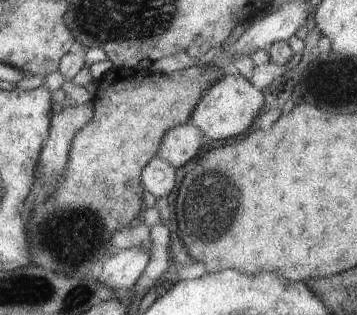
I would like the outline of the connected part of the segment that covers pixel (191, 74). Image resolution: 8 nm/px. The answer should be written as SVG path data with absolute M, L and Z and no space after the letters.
M135 66L133 69L115 68L106 71L97 80L96 91L91 100L93 118L75 132L69 150L69 160L65 164L63 176L53 188L54 196L39 194L29 216L24 218L25 236L29 246L29 265L43 266L55 270L55 274L68 277L85 277L86 274L106 257L112 254L111 234L123 230L133 218L137 218L141 204L141 194L145 192L140 174L151 157L156 155L161 138L167 130L187 123L194 106L202 93L228 70L191 66L178 71L152 73L148 69Z

